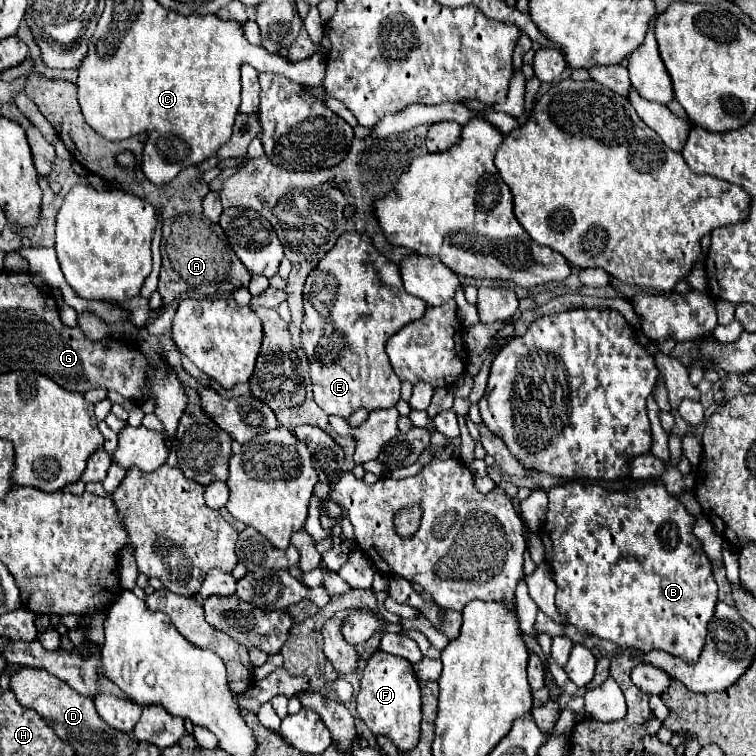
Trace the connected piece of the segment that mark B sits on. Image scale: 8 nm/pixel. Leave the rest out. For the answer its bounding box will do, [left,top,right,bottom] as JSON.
[540,483,718,663]

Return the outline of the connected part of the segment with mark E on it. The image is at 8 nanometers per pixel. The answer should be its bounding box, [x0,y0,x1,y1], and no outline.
[300,233,426,419]

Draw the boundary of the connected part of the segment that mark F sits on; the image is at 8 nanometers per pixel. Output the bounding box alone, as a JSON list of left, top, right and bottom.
[356,651,422,751]

